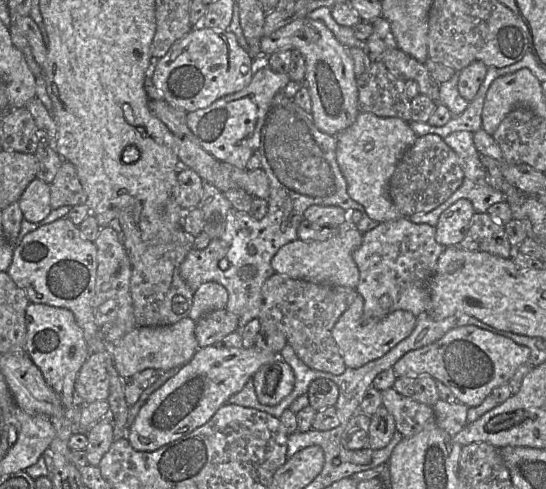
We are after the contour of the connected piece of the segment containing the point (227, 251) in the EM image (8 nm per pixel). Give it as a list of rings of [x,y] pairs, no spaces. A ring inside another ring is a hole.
[[[283,91],[275,95],[256,152],[261,160],[261,169],[269,179],[267,214],[257,220],[231,207],[222,236],[211,240],[203,250],[191,249],[181,264],[180,275],[193,293],[206,282],[219,283],[228,291],[225,310],[238,316],[237,332],[240,334],[249,321],[258,318],[262,306],[262,286],[275,273],[271,260],[282,246],[298,239],[297,230],[308,207],[338,206],[345,210],[347,221],[349,214],[358,210],[362,218],[356,227],[362,234],[380,224],[371,219],[364,207],[348,195],[346,180],[337,163],[336,147],[336,136],[320,131],[311,113],[304,111]],[[222,259],[228,261],[225,270],[219,266]]]

